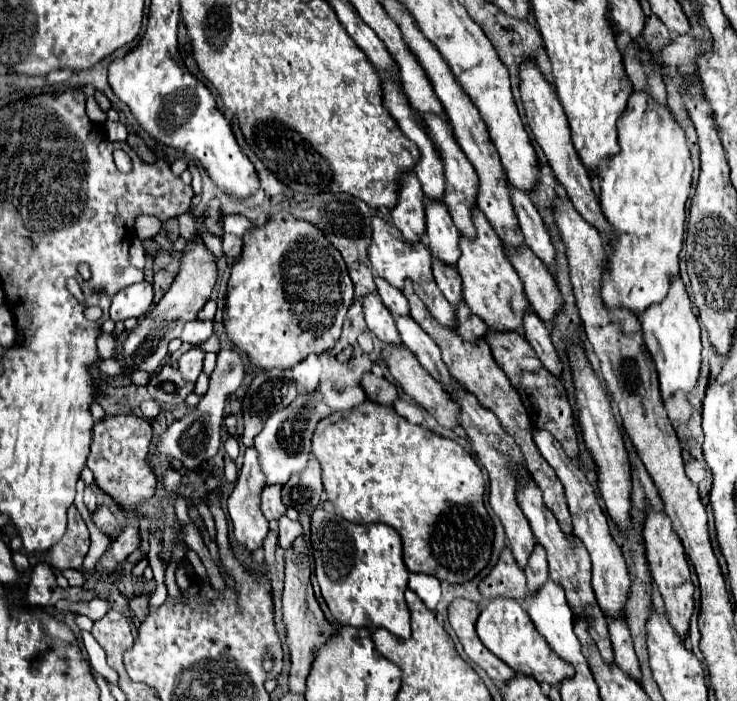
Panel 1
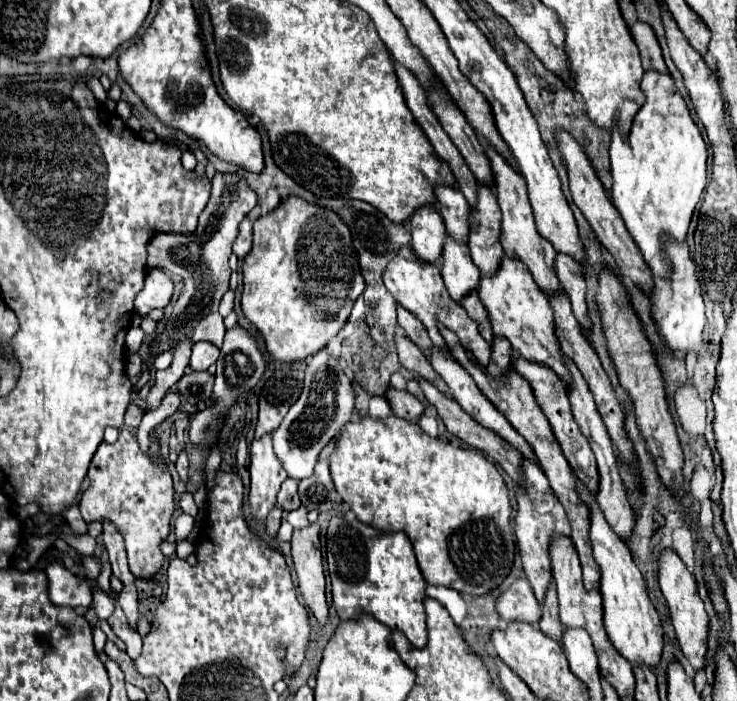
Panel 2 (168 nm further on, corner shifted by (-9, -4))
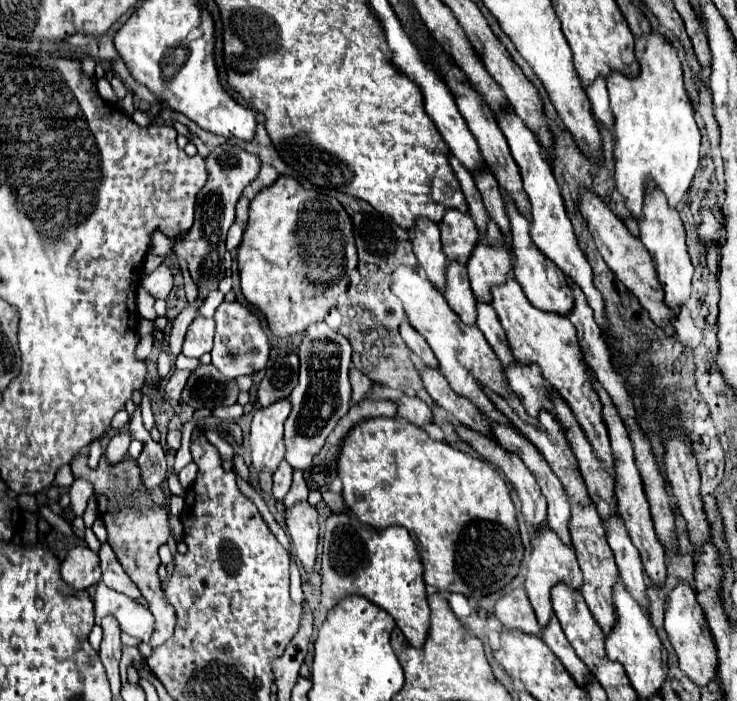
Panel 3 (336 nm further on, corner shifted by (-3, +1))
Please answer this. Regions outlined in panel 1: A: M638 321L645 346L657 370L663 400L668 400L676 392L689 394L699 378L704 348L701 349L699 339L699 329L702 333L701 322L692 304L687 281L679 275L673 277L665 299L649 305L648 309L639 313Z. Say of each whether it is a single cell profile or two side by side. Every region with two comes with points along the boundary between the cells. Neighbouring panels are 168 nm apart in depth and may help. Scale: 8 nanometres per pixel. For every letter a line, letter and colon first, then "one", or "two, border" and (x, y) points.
A: one

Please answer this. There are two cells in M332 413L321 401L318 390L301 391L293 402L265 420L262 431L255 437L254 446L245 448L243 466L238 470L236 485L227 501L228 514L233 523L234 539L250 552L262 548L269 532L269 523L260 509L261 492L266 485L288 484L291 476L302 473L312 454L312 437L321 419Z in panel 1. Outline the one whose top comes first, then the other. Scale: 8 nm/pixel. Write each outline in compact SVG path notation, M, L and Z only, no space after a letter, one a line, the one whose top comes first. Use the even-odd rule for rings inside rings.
M303 390L293 398L291 404L285 406L281 411L276 411L265 420L262 431L255 437L254 447L258 451L259 462L266 475L266 485L288 484L291 476L304 471L308 459L310 459L310 454L312 454L312 437L315 428L319 421L330 415L330 413L332 413L331 407L321 401L318 390L311 392Z
M249 446L244 450L243 466L238 470L236 485L232 489L227 501L228 514L233 523L234 539L240 546L244 546L250 552L262 548L263 540L269 532L269 523L260 509L261 492L266 487L266 475L260 465L259 455L256 447Z

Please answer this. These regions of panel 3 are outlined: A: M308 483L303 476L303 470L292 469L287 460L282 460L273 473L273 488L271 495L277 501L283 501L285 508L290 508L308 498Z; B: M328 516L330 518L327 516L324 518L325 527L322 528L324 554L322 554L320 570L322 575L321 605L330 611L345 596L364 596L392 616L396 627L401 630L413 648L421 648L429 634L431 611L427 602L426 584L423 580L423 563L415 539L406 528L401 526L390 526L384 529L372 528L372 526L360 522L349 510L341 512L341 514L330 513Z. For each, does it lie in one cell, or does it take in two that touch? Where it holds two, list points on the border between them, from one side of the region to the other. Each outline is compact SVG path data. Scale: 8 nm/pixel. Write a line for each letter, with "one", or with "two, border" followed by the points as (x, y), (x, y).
A: two, border (293, 469), (291, 484), (283, 500)
B: one

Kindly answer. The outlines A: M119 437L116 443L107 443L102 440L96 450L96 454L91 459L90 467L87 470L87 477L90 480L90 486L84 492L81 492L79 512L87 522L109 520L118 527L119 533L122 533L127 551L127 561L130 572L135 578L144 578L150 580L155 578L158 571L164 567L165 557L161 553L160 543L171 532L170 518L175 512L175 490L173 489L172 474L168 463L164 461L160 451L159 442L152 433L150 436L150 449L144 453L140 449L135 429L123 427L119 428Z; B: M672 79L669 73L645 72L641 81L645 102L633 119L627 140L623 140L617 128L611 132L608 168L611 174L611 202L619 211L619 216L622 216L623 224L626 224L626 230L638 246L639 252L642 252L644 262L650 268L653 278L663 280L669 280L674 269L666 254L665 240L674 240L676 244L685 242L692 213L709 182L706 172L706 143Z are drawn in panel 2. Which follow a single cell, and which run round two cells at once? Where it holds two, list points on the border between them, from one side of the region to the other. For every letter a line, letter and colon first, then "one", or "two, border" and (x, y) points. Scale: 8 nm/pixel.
A: one
B: one

